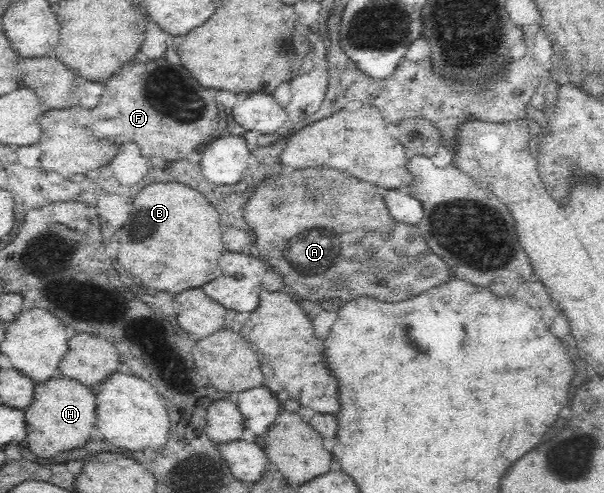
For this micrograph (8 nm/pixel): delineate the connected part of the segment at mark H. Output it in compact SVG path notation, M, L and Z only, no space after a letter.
M62 375L38 383L33 402L23 410L27 429L24 446L42 459L84 448L91 441L91 429L97 424L94 393L93 389L79 381Z

